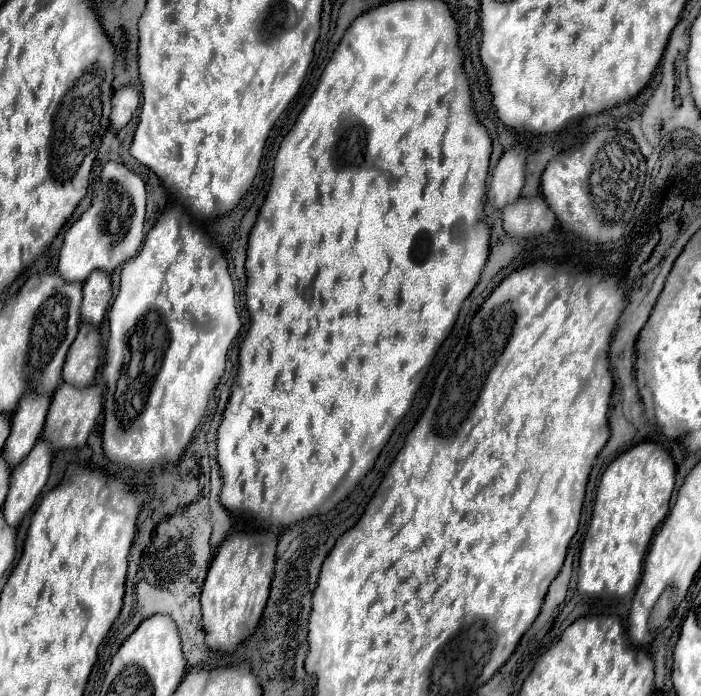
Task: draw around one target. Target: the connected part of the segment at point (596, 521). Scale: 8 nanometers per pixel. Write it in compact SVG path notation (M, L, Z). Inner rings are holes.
M652 441L634 445L606 467L598 485L592 523L580 551L578 593L594 595L606 591L610 595L628 595L636 589L650 539L668 515L674 483L674 459L668 449Z

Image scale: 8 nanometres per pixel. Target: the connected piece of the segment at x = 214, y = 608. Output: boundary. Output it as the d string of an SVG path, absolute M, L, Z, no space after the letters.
M232 531L218 549L202 589L202 623L206 645L224 653L238 649L258 627L268 601L276 561L276 535Z

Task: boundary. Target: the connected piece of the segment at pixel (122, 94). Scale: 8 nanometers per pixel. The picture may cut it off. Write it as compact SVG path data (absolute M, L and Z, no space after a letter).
M122 87L112 95L112 113L110 113L110 127L112 131L120 131L128 125L132 115L140 105L140 91L136 87Z

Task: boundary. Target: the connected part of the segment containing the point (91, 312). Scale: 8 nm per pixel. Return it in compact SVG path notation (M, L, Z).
M92 271L92 275L84 281L84 299L80 307L80 317L84 323L100 325L112 299L110 277L102 271Z

